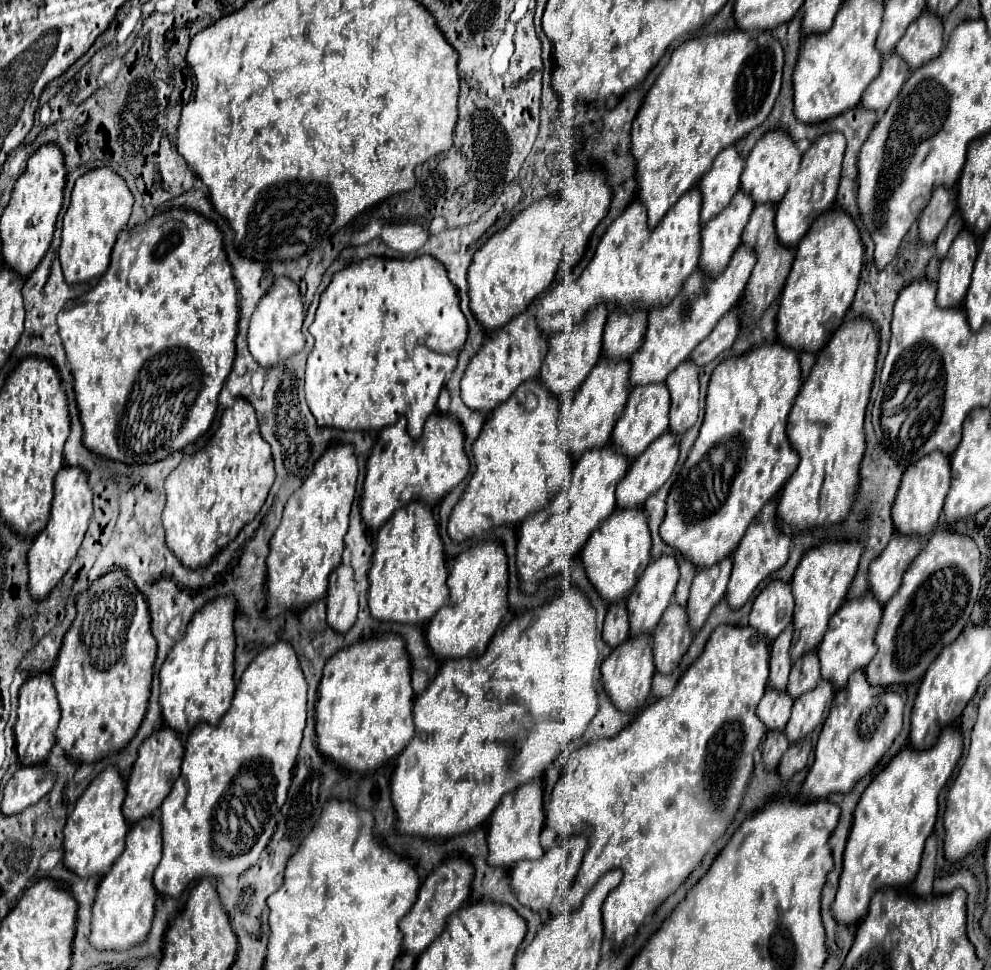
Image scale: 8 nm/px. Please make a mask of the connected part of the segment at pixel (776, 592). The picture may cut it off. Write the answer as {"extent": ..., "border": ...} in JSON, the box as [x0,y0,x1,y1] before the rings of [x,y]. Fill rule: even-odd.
{"extent":[750,581,794,645],"border":[[[770,581],[756,597],[750,611],[750,627],[772,645],[774,639],[792,623],[794,597],[790,591],[790,583],[786,581]]]}

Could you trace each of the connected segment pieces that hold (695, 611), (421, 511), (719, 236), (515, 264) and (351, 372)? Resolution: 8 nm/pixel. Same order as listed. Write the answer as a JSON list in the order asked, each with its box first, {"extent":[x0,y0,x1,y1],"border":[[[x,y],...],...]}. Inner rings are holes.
[{"extent":[688,557,732,631],"border":[[[726,557],[722,563],[716,563],[714,567],[700,569],[694,577],[690,599],[688,599],[688,623],[694,631],[698,631],[704,621],[708,619],[712,607],[724,597],[726,585],[732,571],[732,559]]]},{"extent":[368,501,450,625],"border":[[[422,501],[398,507],[376,535],[376,549],[368,571],[368,605],[372,617],[408,625],[428,623],[432,615],[450,601],[446,575],[444,547],[430,507]]]},{"extent":[700,191,754,275],"border":[[[738,191],[730,205],[702,227],[700,269],[706,275],[720,275],[740,247],[740,235],[748,223],[754,201]]]},{"extent":[468,169,612,331],"border":[[[582,169],[568,179],[566,191],[544,197],[522,213],[512,223],[492,235],[474,255],[468,269],[470,311],[486,331],[502,329],[514,315],[520,315],[554,279],[562,261],[562,249],[572,227],[586,227],[586,239],[608,213],[612,189],[598,169]]]},{"extent":[304,255,466,439],"border":[[[422,255],[410,261],[368,257],[332,277],[332,283],[320,297],[310,333],[314,335],[314,347],[308,355],[304,393],[320,427],[380,431],[396,423],[398,417],[406,417],[408,433],[420,439],[424,421],[436,411],[436,399],[446,375],[452,373],[458,363],[426,361],[424,345],[438,355],[458,355],[466,341],[466,319],[458,307],[456,287],[450,283],[442,263],[434,257]]]}]

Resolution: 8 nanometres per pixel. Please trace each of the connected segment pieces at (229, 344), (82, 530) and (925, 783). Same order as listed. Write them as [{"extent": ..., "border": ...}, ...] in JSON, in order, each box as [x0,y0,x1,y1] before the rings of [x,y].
[{"extent":[56,209,238,465],"border":[[[170,209],[134,229],[124,229],[106,275],[92,291],[68,301],[56,323],[74,375],[84,445],[128,465],[156,463],[182,451],[212,425],[218,395],[236,355],[238,289],[222,247],[222,233],[204,215],[188,209]]]},{"extent":[28,467,92,599],"border":[[[64,467],[56,475],[54,499],[50,509],[50,521],[46,529],[36,537],[28,551],[28,591],[34,599],[44,599],[68,571],[76,551],[86,535],[92,517],[92,489],[88,485],[88,475],[78,467]]]},{"extent":[832,727,962,923],"border":[[[946,727],[934,747],[926,751],[914,751],[912,747],[902,749],[866,787],[854,811],[840,885],[832,903],[832,915],[838,923],[860,923],[866,917],[870,899],[878,889],[914,881],[924,841],[930,837],[936,823],[938,795],[950,779],[960,755],[962,735],[954,727]]]}]

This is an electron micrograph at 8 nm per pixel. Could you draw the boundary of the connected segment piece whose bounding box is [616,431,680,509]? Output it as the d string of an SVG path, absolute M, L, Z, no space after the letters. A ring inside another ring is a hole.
M666 431L638 459L632 461L630 471L626 473L626 479L622 479L622 483L618 485L618 491L616 491L618 509L642 507L646 503L646 499L666 483L666 479L672 475L672 469L678 461L678 443L680 443L680 439L674 437L670 431Z

